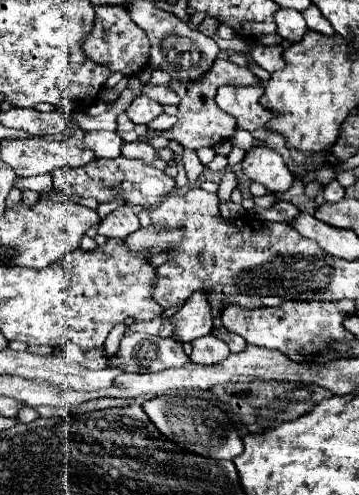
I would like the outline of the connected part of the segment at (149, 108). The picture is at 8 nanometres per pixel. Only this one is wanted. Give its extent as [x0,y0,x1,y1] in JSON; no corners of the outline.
[126,95,164,125]

